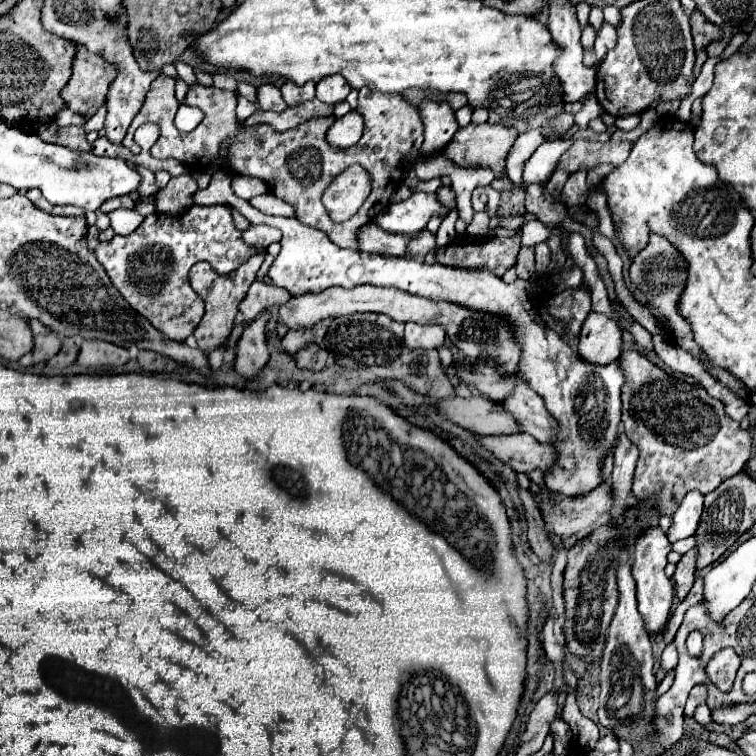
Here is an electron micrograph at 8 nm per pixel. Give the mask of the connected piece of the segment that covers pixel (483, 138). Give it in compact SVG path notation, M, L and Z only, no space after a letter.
M469 123L469 141L467 151L445 151L445 155L459 167L469 167L481 163L493 167L497 177L503 177L505 157L517 139L517 131L505 125L475 125Z

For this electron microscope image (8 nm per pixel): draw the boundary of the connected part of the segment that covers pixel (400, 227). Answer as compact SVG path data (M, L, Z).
M417 191L407 201L393 203L387 209L383 209L383 213L375 217L375 221L385 231L411 235L411 233L423 231L431 217L437 215L445 219L447 213L449 213L449 207L445 207L437 199L437 193Z

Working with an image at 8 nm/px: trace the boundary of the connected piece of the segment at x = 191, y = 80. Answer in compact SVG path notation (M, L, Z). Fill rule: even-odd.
M175 63L175 67L177 67L177 73L179 73L179 77L191 87L191 85L197 85L197 77L195 77L195 71L189 67L189 65L185 65L185 63Z

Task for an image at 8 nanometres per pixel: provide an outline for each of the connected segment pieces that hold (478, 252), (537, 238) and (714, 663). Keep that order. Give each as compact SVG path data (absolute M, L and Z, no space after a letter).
M519 235L515 237L491 237L485 241L471 241L467 245L439 247L437 261L457 269L487 269L497 277L503 277L511 269L519 255Z
M529 221L521 231L521 247L535 247L547 241L553 235L553 229L545 227L541 221Z
M721 649L709 659L705 667L711 682L722 692L731 690L735 680L735 669L739 669L739 655L733 649Z

